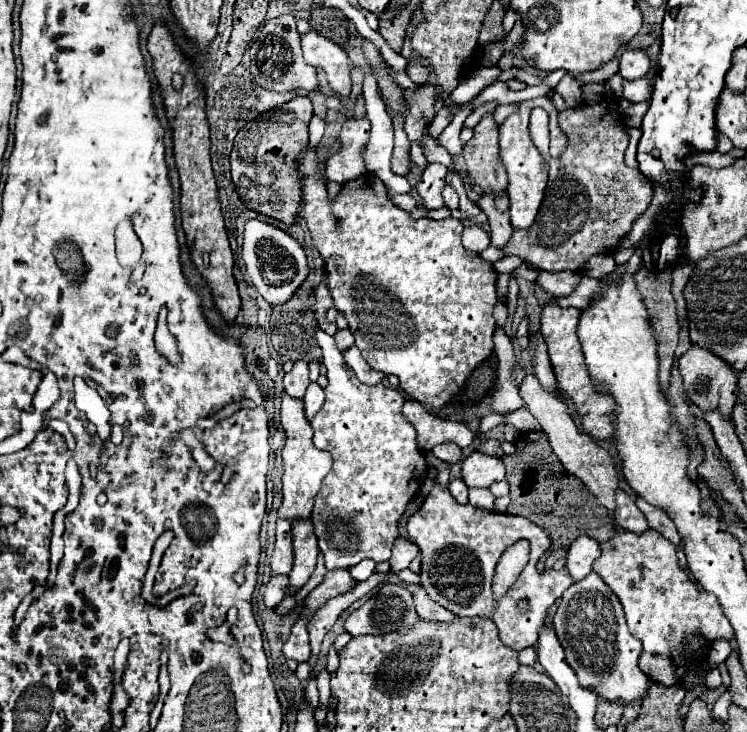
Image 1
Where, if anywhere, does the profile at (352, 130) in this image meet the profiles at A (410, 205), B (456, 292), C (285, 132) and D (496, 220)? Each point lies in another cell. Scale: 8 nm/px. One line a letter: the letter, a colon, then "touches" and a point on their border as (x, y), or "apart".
A: apart
B: touches (338, 150)
C: apart
D: apart

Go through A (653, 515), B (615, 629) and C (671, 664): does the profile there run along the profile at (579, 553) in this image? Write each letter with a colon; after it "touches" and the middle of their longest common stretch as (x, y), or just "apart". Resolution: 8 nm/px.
A: apart
B: touches (583, 578)
C: touches (597, 558)

